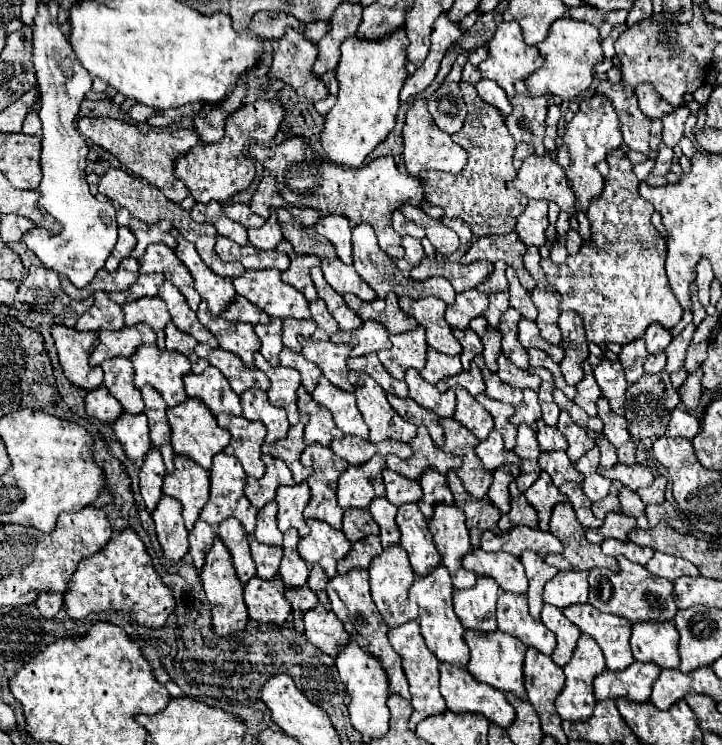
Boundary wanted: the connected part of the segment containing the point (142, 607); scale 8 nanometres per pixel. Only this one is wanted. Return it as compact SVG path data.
M124 529L122 533L112 537L104 549L86 557L78 565L78 573L74 573L68 593L64 593L64 603L66 613L72 619L84 619L90 613L114 609L126 611L140 625L154 629L162 629L166 625L166 619L176 605L172 589L164 585L162 577L152 565L144 541L132 529Z

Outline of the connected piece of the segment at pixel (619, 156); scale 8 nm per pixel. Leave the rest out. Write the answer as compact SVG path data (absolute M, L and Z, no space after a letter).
M622 151L610 153L610 159L606 159L610 165L610 173L604 179L602 193L590 201L590 207L586 211L590 221L590 241L584 241L580 251L576 255L568 255L564 263L554 263L550 257L542 259L542 269L546 273L548 283L562 293L562 311L576 311L584 319L586 329L586 341L588 343L618 343L626 345L638 337L644 337L644 331L652 323L660 323L666 329L672 329L682 319L682 307L678 299L674 299L674 293L670 291L668 277L666 277L666 237L662 237L650 223L650 215L654 213L654 207L644 201L638 193L640 181L632 173L632 163Z

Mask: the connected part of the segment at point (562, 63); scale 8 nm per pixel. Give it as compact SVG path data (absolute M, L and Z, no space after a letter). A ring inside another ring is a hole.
M562 17L558 21L552 23L550 27L550 35L538 43L540 53L544 55L544 65L534 71L528 79L528 91L532 95L556 95L564 101L570 101L574 97L578 97L580 93L584 93L592 79L594 79L594 67L598 63L602 63L602 47L600 47L600 35L598 29L594 25L588 25L584 21L576 21L570 17Z

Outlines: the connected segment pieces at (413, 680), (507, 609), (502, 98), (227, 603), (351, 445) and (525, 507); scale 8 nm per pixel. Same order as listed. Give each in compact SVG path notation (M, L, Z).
M408 621L400 627L394 627L388 631L388 639L394 647L394 651L398 651L398 655L402 657L402 669L408 677L408 683L410 683L410 703L414 707L414 713L408 721L408 727L410 729L416 729L416 725L430 717L430 715L436 715L436 713L442 713L446 709L446 701L442 699L440 691L438 691L438 659L434 659L432 651L426 647L424 639L422 639L422 633L418 631L418 623L416 621Z
M502 591L498 597L498 629L520 639L524 645L552 655L556 647L554 633L528 613L526 595Z
M480 79L474 87L476 87L478 95L480 95L486 103L498 107L504 115L510 115L512 103L510 103L510 99L506 97L506 93L498 87L498 83L494 83L494 81L490 81L490 79Z
M220 537L214 539L212 549L206 555L206 563L200 571L200 583L204 587L204 593L210 601L210 605L212 605L212 623L214 623L216 635L228 637L236 631L242 631L246 627L246 621L248 621L248 611L246 611L244 597L242 597L244 585L240 583L240 579L234 571L234 565L230 563L230 553L228 553L228 549Z
M346 435L346 437L342 437L342 439L334 439L332 441L332 445L330 445L330 449L338 455L338 457L342 457L342 459L346 459L350 465L362 465L362 463L366 463L372 455L376 455L376 453L382 453L382 455L386 455L386 453L396 453L396 449L392 447L392 443L394 441L382 441L382 443L368 443L366 439L362 439L362 437L354 437L354 435Z
M516 481L510 483L510 513L502 515L498 521L500 531L508 531L516 525L528 525L528 527L538 527L538 515L534 507L526 501L524 493L516 487Z

